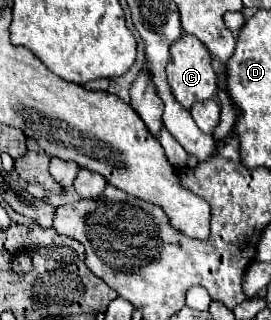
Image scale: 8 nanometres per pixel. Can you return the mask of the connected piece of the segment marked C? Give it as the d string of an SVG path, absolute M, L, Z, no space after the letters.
M183 33L181 39L177 39L173 45L171 45L171 51L169 51L171 59L167 63L167 81L173 89L173 95L175 99L185 107L185 109L191 109L191 105L195 101L207 101L213 97L215 89L217 89L217 75L211 67L211 53L207 51L207 47L193 35L187 35Z

